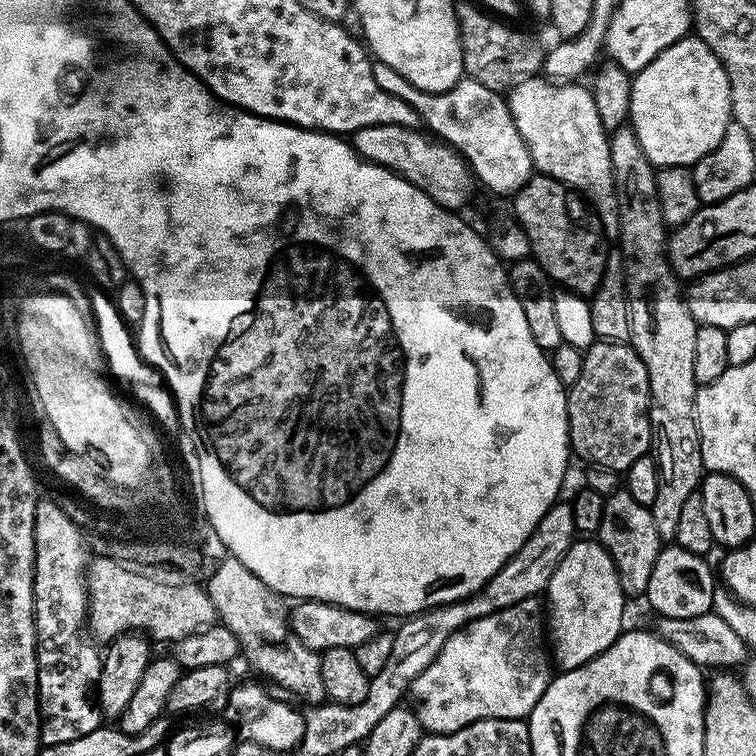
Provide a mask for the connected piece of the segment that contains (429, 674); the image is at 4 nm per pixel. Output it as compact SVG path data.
M531 596L458 630L442 646L438 658L414 678L410 696L416 699L414 711L421 729L428 734L446 734L486 718L524 720L553 675L554 664L546 643L546 608Z

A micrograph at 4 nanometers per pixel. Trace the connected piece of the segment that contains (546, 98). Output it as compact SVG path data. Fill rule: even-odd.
M533 74L518 81L507 93L506 99L510 114L514 118L514 126L518 126L518 134L522 134L530 150L535 171L554 178L579 193L594 209L602 225L603 235L619 237L620 203L616 197L616 187L612 177L612 159L608 145L610 132L602 126L602 118L598 118L598 109L594 107L591 91L585 85L583 88L580 82L557 82L543 75Z

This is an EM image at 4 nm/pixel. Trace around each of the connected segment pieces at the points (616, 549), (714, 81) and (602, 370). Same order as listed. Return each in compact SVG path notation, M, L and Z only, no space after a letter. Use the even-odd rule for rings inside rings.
M623 486L604 497L604 502L606 511L602 513L598 543L610 554L625 597L643 597L650 586L650 573L654 571L654 562L658 562L662 547L660 535L654 527L652 509L642 506L642 502L634 502L632 495Z
M685 38L669 44L668 48L657 54L642 71L633 75L632 93L630 94L630 114L628 118L632 132L638 138L638 146L642 146L642 154L652 163L653 168L657 170L669 168L670 166L682 166L686 168L696 164L703 156L710 154L710 150L714 150L714 146L718 146L718 142L722 142L722 134L726 134L726 126L733 123L730 82L728 81L726 70L722 66L722 62L712 53L710 46L706 46L706 42L702 42L698 38Z
M596 340L584 352L581 377L567 389L567 418L569 429L569 447L571 451L584 458L585 463L606 466L615 472L624 473L638 458L647 455L654 437L648 406L649 375L645 363L638 357L629 343L621 341Z

